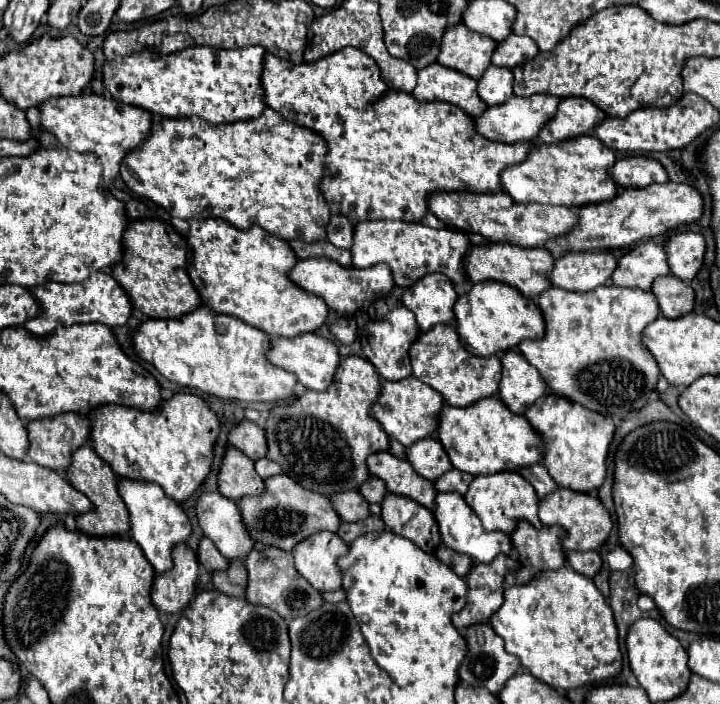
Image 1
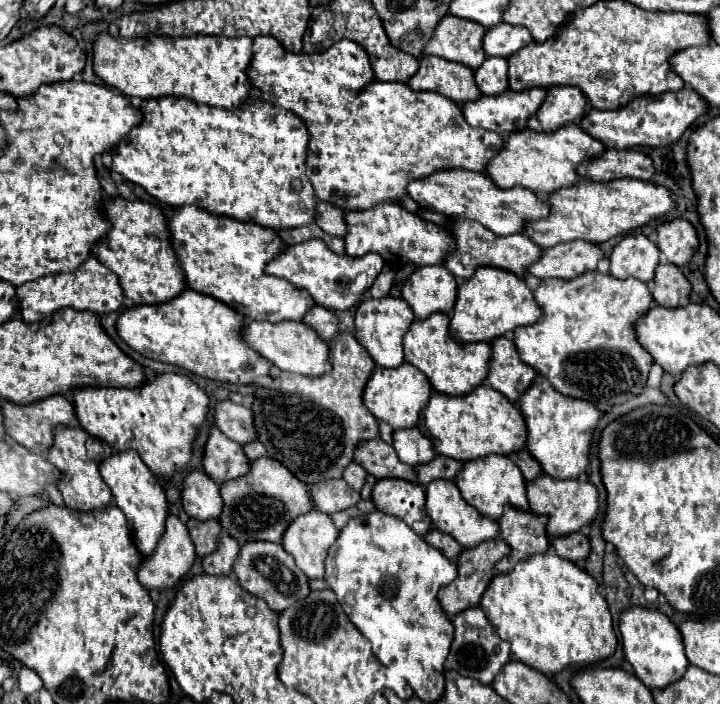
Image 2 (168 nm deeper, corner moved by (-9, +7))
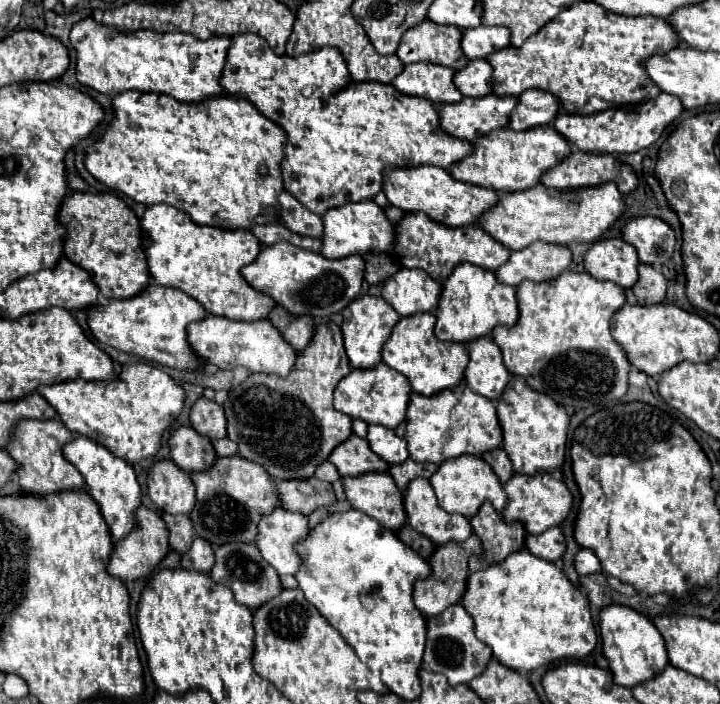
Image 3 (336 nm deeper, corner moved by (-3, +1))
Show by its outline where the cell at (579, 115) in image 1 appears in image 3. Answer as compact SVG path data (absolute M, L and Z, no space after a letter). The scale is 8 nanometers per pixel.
M542 90L522 92L518 102L518 112L510 116L510 128L516 132L552 124L560 112L560 102L554 94Z

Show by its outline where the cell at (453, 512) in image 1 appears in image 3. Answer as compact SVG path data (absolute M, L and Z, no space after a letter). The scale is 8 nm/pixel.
M414 480L410 488L404 490L406 514L410 514L408 524L422 532L434 544L442 546L448 542L466 542L472 536L472 526L464 516L448 514L438 506L436 494L428 480Z

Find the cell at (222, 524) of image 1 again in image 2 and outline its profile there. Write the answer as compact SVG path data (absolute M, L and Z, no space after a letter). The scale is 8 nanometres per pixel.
M202 470L188 472L182 488L182 506L190 518L216 520L222 512L222 498L218 492L218 484L212 482Z

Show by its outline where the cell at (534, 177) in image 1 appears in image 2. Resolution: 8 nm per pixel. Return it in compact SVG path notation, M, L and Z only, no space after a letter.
M564 126L564 130L556 130L556 134L540 134L524 128L504 138L502 150L484 166L484 172L498 188L522 186L532 190L536 196L548 196L558 188L566 188L578 182L578 164L582 164L584 160L592 160L602 152L602 142L594 140L580 126Z

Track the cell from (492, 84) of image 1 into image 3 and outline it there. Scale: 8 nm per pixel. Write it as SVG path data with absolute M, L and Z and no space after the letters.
M472 60L454 76L456 88L470 98L482 98L492 92L492 66L488 60Z

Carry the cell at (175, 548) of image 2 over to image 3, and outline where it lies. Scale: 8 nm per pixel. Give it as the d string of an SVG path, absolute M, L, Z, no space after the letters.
M140 508L138 510L138 524L140 524L140 528L136 532L132 532L126 540L116 542L114 556L110 558L110 574L124 580L124 582L136 582L140 578L148 578L156 570L156 566L166 558L166 554L170 552L168 528L158 512L148 510L148 508Z

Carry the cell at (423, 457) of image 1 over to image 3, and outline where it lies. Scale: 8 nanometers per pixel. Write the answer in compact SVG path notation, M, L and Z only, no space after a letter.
M370 426L368 444L388 464L402 464L404 460L408 460L406 440L396 436L396 432L386 426Z

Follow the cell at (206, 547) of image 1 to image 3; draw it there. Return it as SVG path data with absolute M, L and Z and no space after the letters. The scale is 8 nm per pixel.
M162 514L168 530L170 530L170 546L178 554L186 554L194 542L194 524L188 516L172 516Z

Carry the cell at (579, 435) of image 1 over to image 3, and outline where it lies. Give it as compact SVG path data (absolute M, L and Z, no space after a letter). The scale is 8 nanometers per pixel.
M516 376L510 380L506 392L498 402L498 420L504 432L502 446L508 458L512 460L514 472L526 476L538 476L542 472L560 470L564 466L570 416L550 396L532 390L526 384L526 380Z

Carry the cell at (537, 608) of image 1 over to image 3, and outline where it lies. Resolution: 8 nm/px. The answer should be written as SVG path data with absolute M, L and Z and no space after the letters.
M528 550L514 552L514 556L508 556L500 564L470 574L468 588L464 592L464 608L474 618L474 630L478 640L492 648L494 658L500 664L520 674L528 674L540 666L550 666L560 660L586 658L598 644L598 634L592 622L590 600L586 592L574 586L562 568L548 560L536 558Z

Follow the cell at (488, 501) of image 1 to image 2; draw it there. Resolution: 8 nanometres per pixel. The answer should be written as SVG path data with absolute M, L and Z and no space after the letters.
M484 458L484 462L464 462L460 474L456 474L454 478L460 496L472 506L476 508L480 514L498 520L502 516L502 508L506 504L516 506L520 510L528 510L528 500L526 500L526 480L522 478L518 466L508 458Z

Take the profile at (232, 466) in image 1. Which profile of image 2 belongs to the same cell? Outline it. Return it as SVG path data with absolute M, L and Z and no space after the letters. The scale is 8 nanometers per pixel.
M212 426L204 446L202 466L216 484L222 484L226 480L244 476L248 472L248 458L244 456L238 442L232 442L218 428Z

